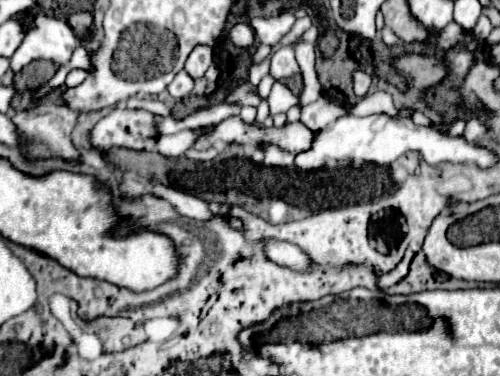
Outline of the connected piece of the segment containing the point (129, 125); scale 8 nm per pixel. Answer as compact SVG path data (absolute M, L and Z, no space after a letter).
M120 105L94 125L92 147L100 149L102 153L112 145L136 151L152 151L156 137L152 113L144 109L126 109Z

